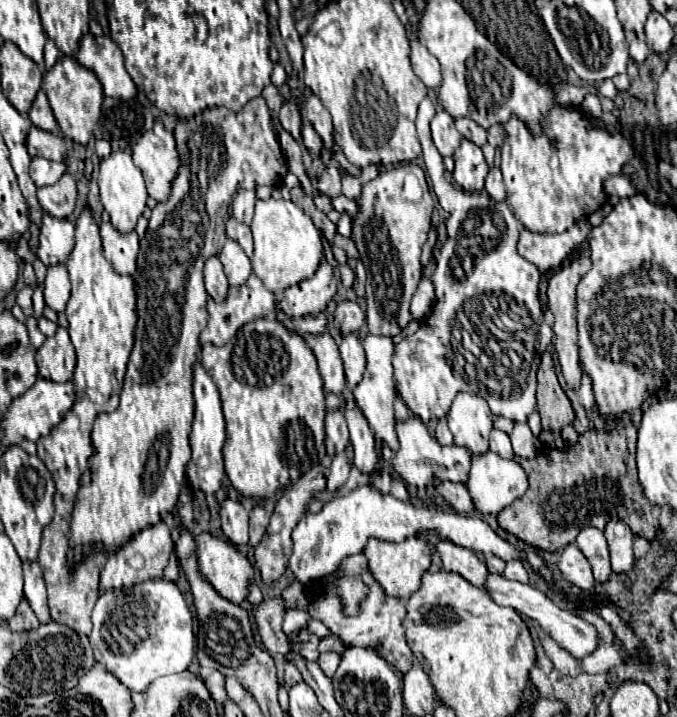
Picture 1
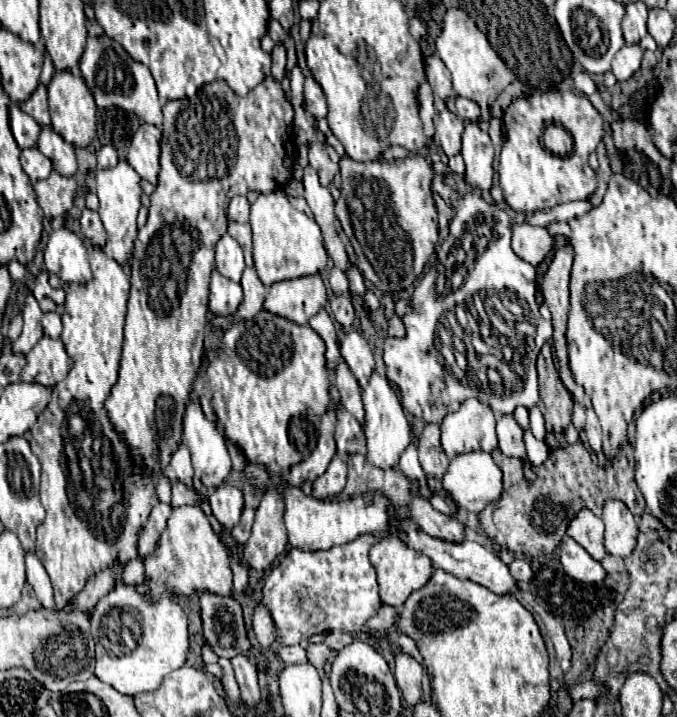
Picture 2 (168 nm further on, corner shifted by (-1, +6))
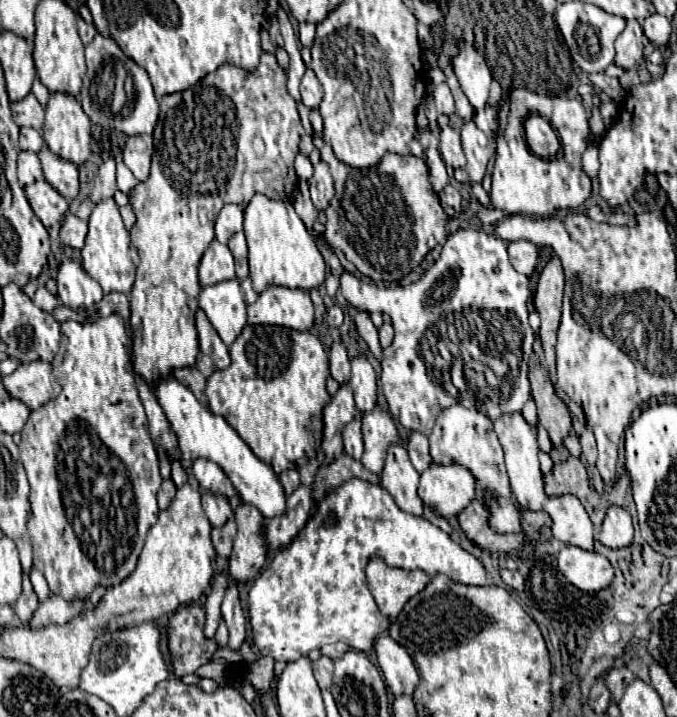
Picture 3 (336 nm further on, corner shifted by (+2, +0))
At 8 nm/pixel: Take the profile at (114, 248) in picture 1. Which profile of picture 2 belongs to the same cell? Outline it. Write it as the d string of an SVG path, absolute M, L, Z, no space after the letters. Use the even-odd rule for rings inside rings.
M84 208L82 216L80 216L80 228L82 228L82 234L86 236L86 240L90 240L90 244L104 246L106 234L104 234L104 226L100 222L98 212L92 212L92 210Z

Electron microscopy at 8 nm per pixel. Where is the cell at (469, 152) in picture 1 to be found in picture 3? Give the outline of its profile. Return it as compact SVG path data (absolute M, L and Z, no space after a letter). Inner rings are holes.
M465 122L461 128L463 152L467 156L467 174L469 182L481 182L487 170L487 162L491 158L491 148L487 148L487 136L475 126L475 122Z

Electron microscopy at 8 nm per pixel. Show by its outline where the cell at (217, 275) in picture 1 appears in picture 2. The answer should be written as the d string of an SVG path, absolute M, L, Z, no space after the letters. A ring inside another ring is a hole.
M212 270L208 312L230 318L238 310L240 302L242 302L242 286L224 278L222 274L218 274L218 270Z

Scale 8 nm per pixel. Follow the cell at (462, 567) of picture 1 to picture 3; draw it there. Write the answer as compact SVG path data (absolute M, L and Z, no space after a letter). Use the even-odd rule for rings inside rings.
M395 444L387 452L385 468L381 474L381 486L393 496L395 504L413 516L423 516L423 500L417 492L419 474L409 462L407 450Z

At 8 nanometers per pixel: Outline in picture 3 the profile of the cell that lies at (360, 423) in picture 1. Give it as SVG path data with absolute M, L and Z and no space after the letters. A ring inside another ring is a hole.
M333 344L329 350L329 366L331 366L331 376L339 382L339 384L347 384L349 382L349 372L351 372L351 364L349 364L349 356L345 346L341 344Z

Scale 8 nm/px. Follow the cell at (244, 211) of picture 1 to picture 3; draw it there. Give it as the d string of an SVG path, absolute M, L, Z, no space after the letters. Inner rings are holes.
M225 204L215 222L215 238L223 244L235 234L243 230L243 210L237 204Z

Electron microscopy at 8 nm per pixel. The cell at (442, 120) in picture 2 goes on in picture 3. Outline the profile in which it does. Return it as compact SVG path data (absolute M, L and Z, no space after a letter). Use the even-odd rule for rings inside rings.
M449 124L441 126L439 132L439 152L443 162L447 164L447 170L455 170L455 168L463 168L465 166L465 154L461 150L461 140L459 140L459 132L453 130Z

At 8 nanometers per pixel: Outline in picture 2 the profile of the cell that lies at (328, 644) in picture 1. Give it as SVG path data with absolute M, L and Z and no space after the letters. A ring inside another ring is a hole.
M328 634L324 640L324 644L332 650L342 650L344 646L348 646L352 642L354 642L354 638L350 634Z

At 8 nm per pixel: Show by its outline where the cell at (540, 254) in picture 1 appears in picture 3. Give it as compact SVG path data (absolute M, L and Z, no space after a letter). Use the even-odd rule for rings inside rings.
M517 240L517 242L509 242L509 260L511 260L511 266L525 274L525 276L531 276L535 266L537 266L537 256L539 256L539 250L533 242L527 242L527 240Z

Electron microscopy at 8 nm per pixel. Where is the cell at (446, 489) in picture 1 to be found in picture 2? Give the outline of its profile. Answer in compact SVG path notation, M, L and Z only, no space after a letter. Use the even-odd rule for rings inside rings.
M432 423L426 424L418 436L418 454L422 454L420 466L426 474L436 476L438 480L444 476L444 470L448 468L448 462L451 462L445 452L442 452L440 437L440 426Z

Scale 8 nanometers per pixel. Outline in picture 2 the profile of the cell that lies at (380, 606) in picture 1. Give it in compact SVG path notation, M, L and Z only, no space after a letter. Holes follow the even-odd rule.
M382 604L380 612L378 612L374 618L370 618L366 626L368 626L372 632L388 630L388 628L392 628L392 626L394 626L396 616L398 616L398 614L396 614L396 608L392 608L392 606L388 606L388 604Z

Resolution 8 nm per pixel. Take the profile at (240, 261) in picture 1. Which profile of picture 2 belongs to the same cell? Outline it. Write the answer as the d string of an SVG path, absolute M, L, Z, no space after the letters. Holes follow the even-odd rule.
M224 234L216 244L216 270L234 282L240 282L244 270L244 256L240 244L228 234Z

